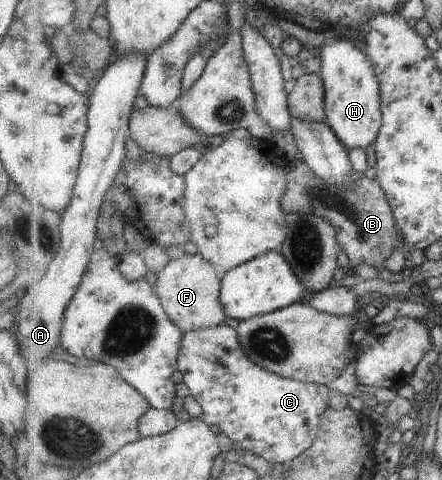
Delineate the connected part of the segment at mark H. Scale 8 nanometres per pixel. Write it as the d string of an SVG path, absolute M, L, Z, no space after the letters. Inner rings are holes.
M336 38L320 47L320 77L325 85L327 123L346 151L366 149L376 141L383 126L382 93L371 57L352 39Z

